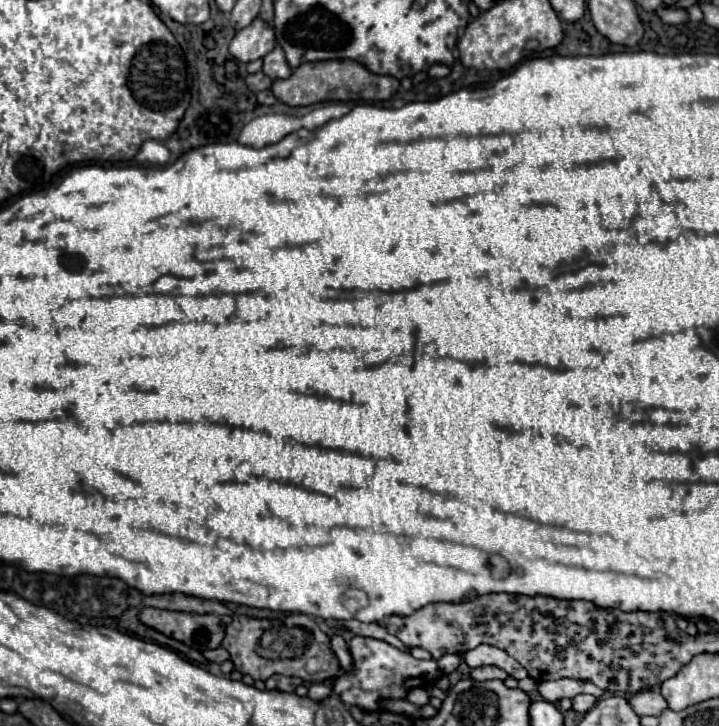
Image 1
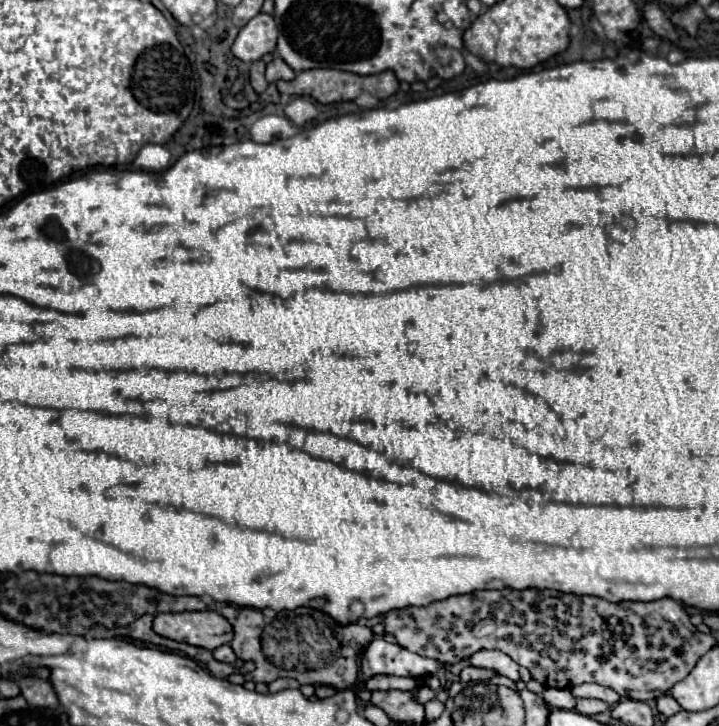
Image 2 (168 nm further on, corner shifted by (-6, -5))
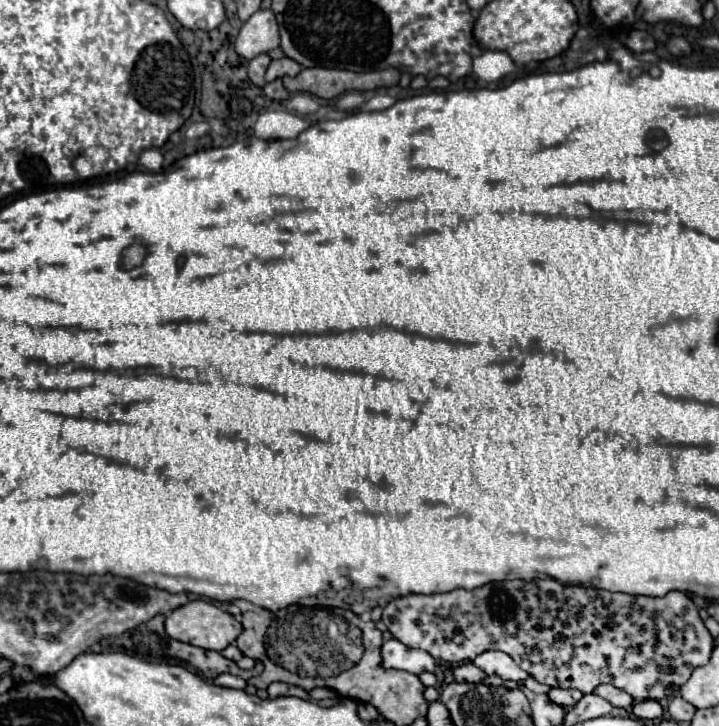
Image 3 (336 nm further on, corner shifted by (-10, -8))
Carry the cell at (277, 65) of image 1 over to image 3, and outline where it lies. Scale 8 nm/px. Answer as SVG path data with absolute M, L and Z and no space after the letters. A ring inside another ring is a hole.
M281 58L281 60L271 60L267 72L265 72L265 82L273 82L275 78L283 78L283 76L295 76L299 74L301 66L291 60L291 58Z

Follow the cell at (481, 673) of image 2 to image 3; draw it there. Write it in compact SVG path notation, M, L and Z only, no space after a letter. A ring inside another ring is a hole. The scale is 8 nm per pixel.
M465 662L455 668L453 676L455 676L455 682L483 682L487 674L483 674L483 670L479 670L473 662Z

